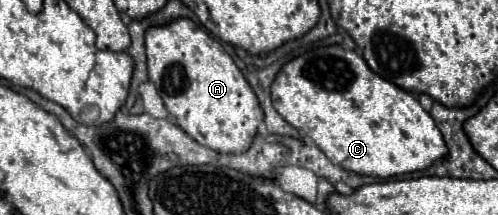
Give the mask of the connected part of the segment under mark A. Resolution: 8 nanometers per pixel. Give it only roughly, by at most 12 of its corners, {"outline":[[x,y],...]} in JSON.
{"outline":[[192,19],[146,31],[168,113],[218,153],[244,153],[264,111]]}

